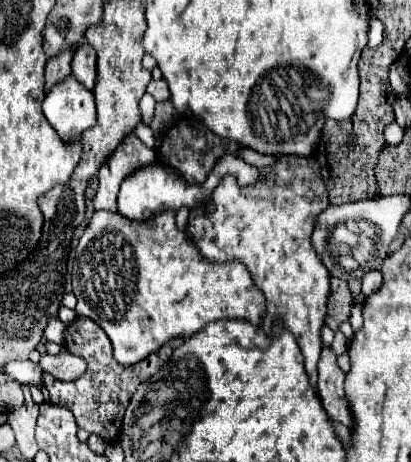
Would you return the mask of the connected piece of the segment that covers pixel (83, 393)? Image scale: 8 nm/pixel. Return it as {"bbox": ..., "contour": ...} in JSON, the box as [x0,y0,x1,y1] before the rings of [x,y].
{"bbox":[44,316,180,442],"contour":[[[76,316],[64,332],[64,344],[70,354],[84,358],[88,368],[80,378],[76,378],[72,382],[62,382],[62,380],[52,378],[50,374],[44,374],[44,386],[50,394],[50,402],[72,410],[80,428],[114,442],[120,434],[120,422],[122,422],[124,410],[126,410],[132,394],[136,392],[136,388],[142,382],[146,382],[152,374],[156,374],[160,370],[160,366],[164,366],[164,362],[168,362],[168,358],[170,358],[172,350],[178,346],[178,342],[180,340],[164,344],[158,352],[152,352],[148,358],[140,360],[134,366],[120,366],[114,360],[112,344],[110,344],[110,338],[106,336],[106,332],[90,318]]]}

